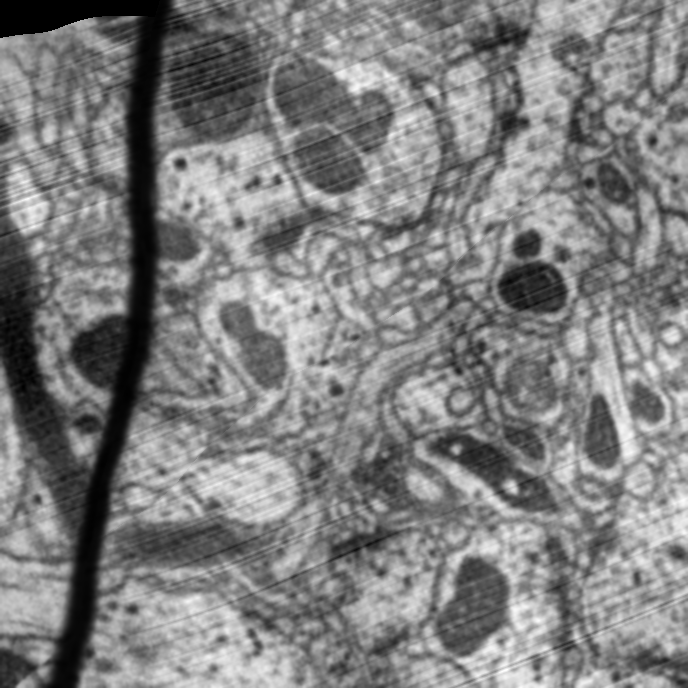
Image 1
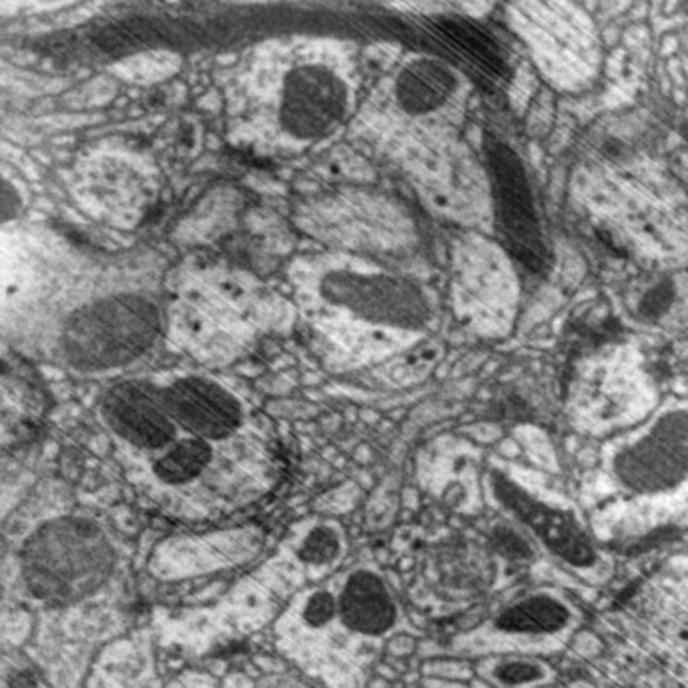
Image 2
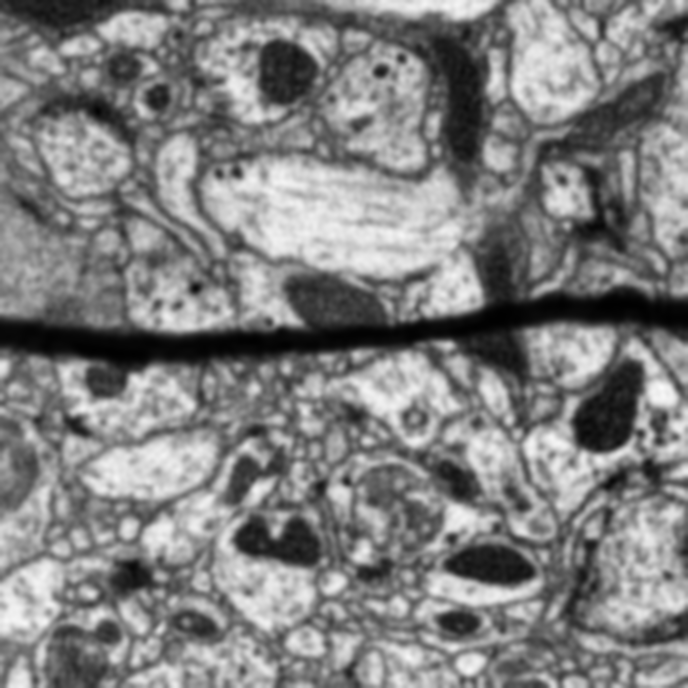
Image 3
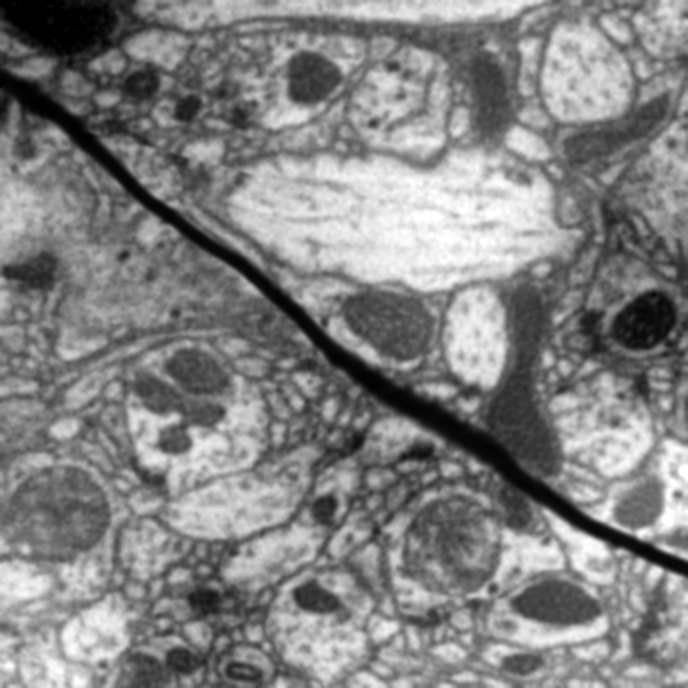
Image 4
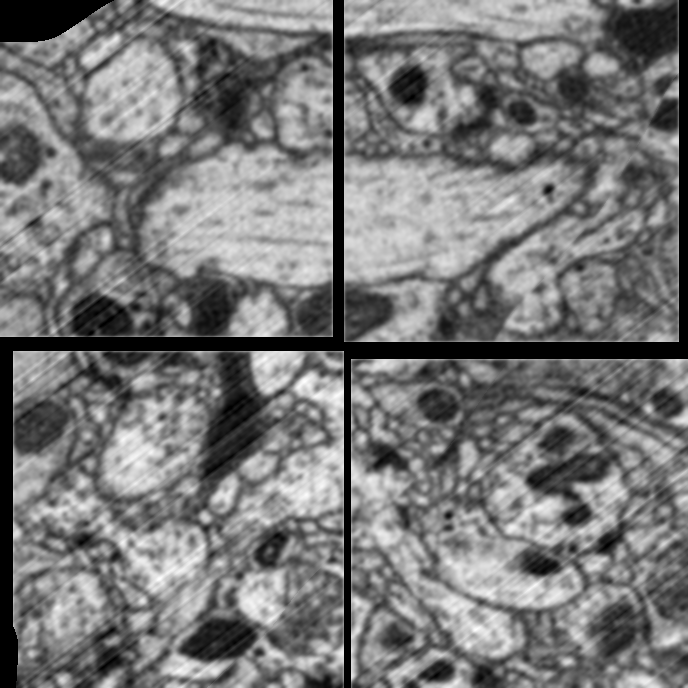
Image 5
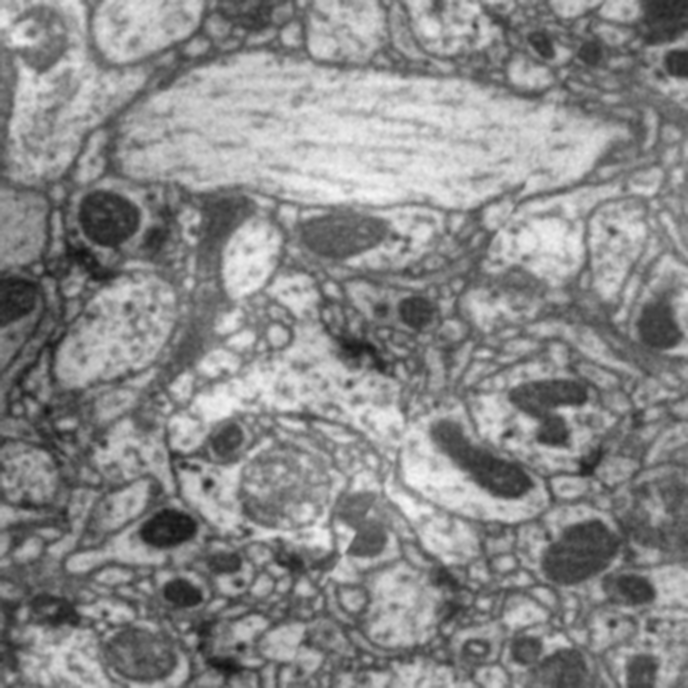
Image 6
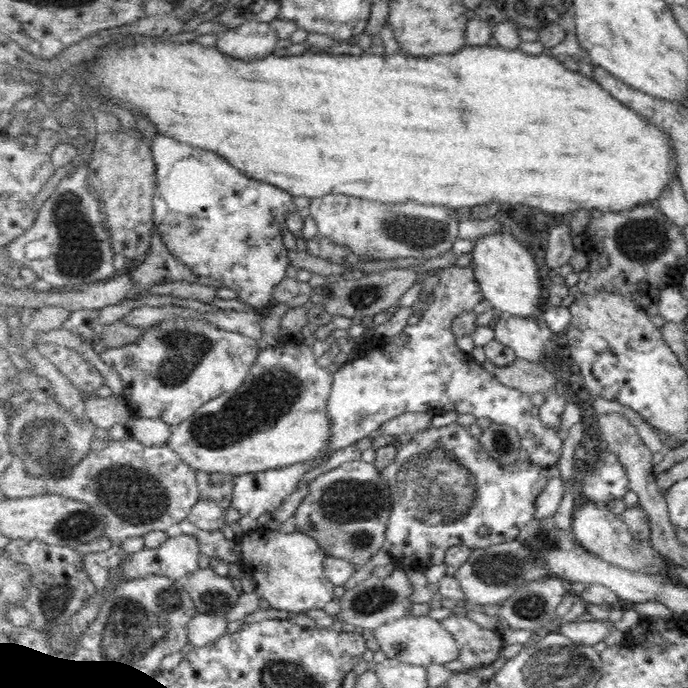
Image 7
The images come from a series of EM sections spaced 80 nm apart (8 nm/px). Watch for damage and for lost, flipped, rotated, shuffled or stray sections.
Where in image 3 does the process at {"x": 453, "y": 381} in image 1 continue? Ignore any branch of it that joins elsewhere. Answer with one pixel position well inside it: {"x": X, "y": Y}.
{"x": 387, "y": 390}

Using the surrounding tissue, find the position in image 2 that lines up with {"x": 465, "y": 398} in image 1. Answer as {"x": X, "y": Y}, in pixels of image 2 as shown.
{"x": 453, "y": 503}

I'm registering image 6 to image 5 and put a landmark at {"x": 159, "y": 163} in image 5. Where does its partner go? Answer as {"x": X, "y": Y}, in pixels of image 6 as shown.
{"x": 182, "y": 64}

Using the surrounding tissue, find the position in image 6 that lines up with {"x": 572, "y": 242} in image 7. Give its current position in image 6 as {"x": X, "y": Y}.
{"x": 178, "y": 229}

